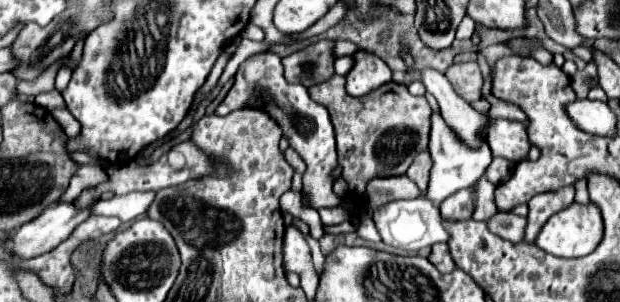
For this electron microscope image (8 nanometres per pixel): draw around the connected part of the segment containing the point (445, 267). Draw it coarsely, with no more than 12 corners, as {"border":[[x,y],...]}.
{"border":[[447,242],[433,244],[429,260],[441,272],[453,272],[455,264]]}

